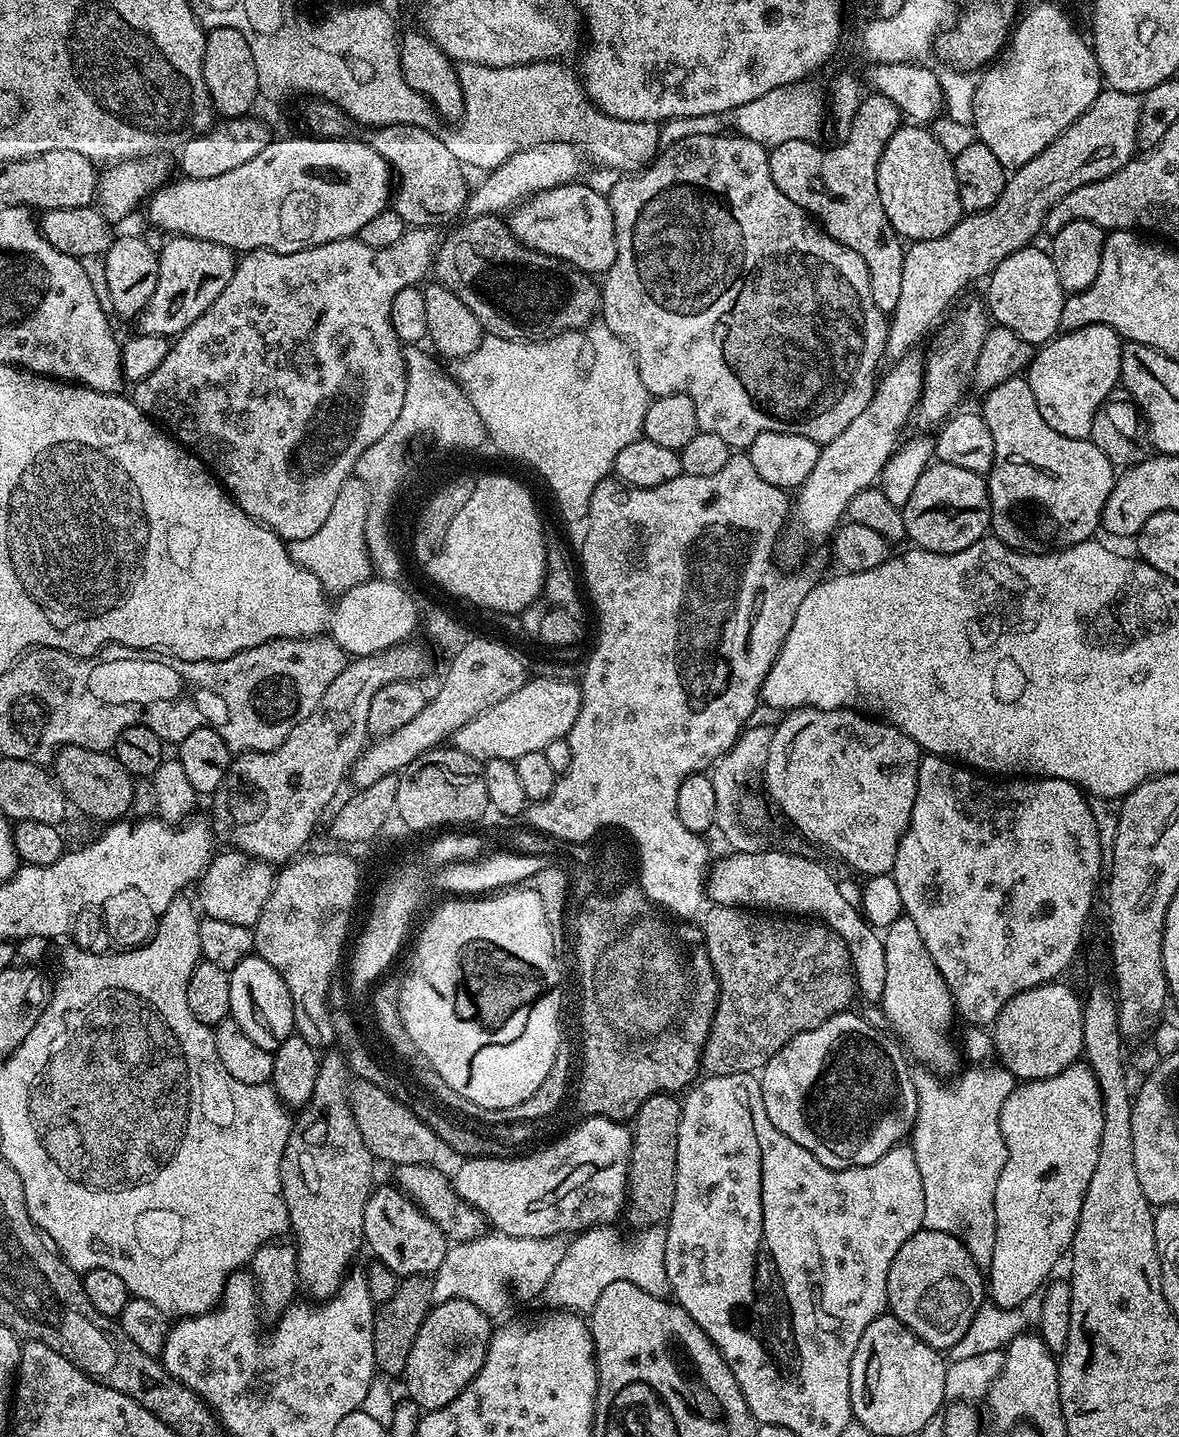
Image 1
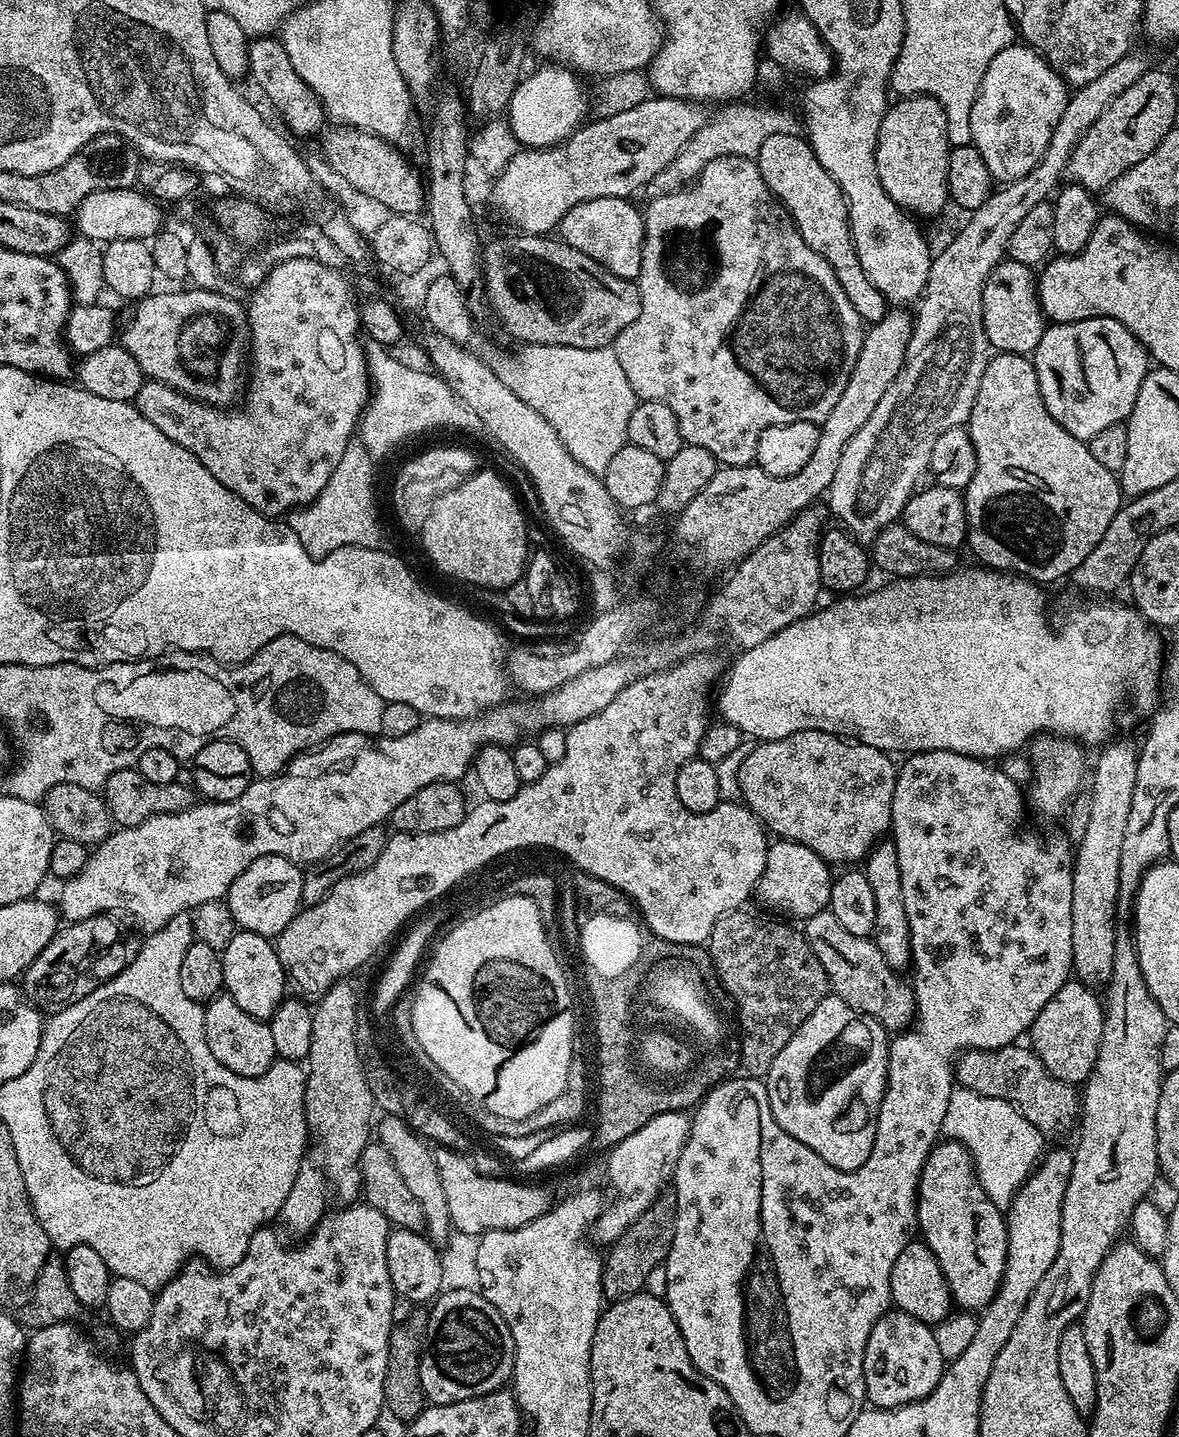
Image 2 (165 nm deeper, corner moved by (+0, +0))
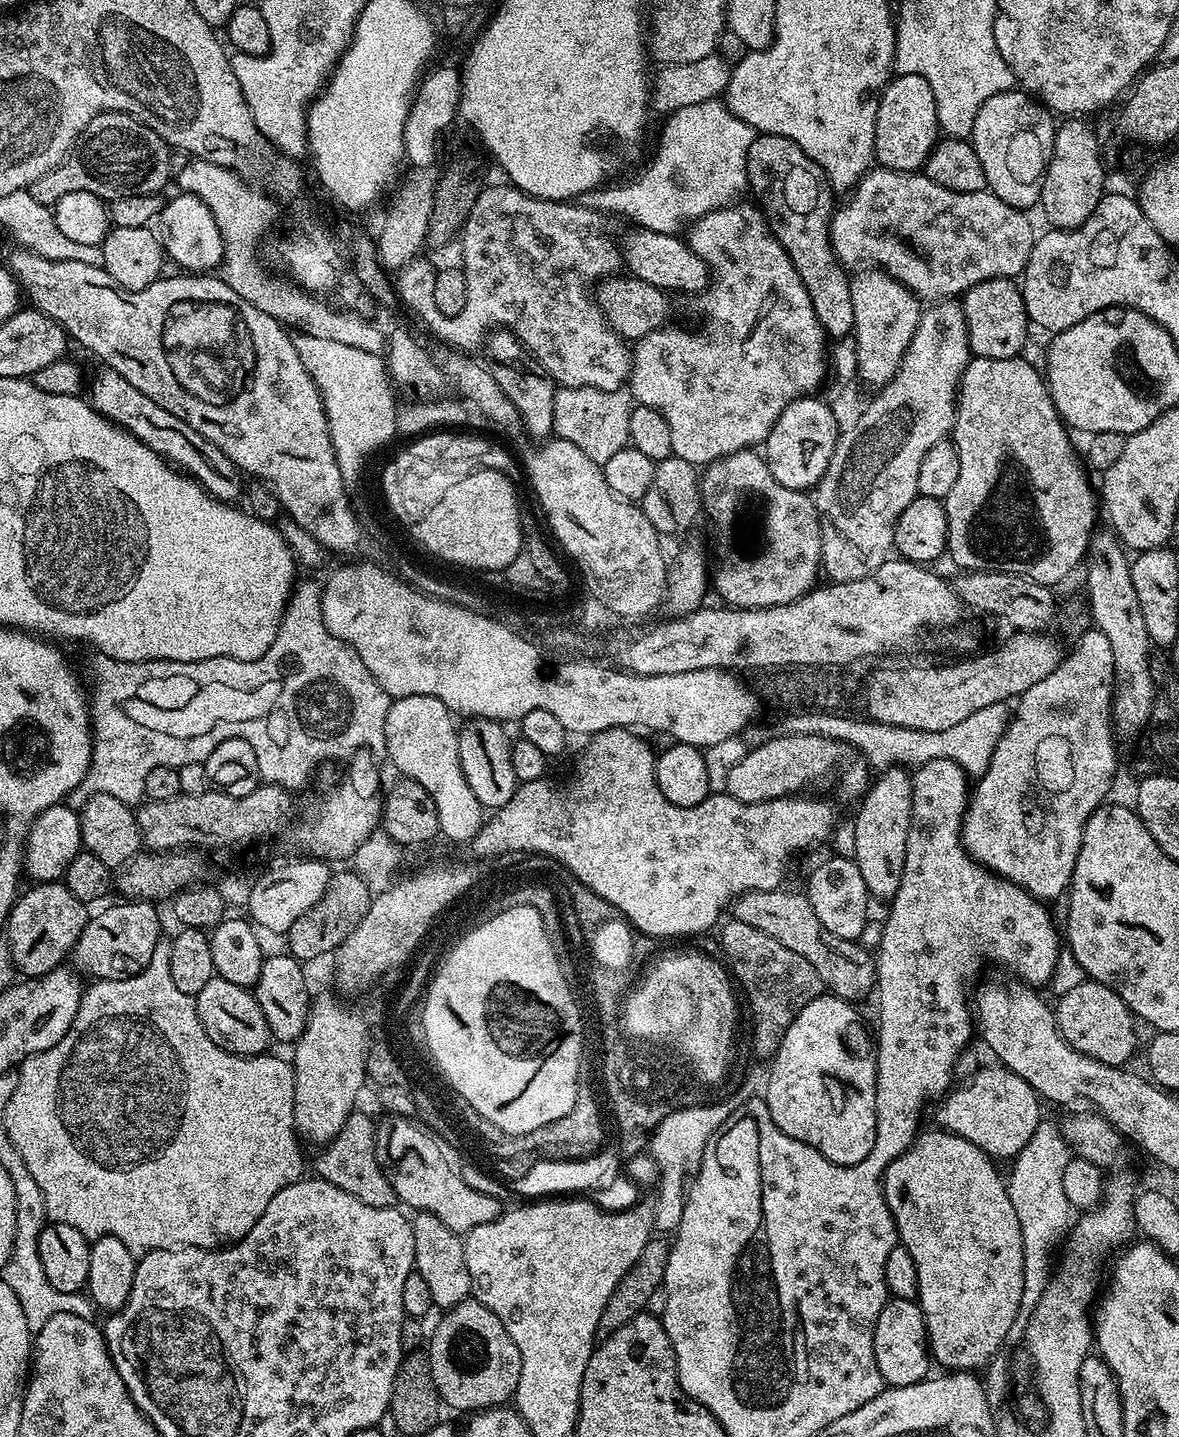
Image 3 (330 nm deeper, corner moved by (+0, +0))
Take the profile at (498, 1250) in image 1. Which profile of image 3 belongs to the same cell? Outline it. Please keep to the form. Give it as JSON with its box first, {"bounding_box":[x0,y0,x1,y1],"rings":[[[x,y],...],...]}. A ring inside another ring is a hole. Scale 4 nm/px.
{"bounding_box":[650,1102,733,1234],"rings":[[[728,1102],[701,1104],[700,1107],[678,1109],[662,1118],[650,1136],[650,1154],[658,1166],[660,1179],[655,1185],[654,1228],[660,1234],[675,1233],[682,1222],[682,1210],[686,1206],[690,1177],[700,1169],[702,1154],[710,1142],[710,1138],[720,1129],[722,1122],[732,1112],[733,1105]]]}

